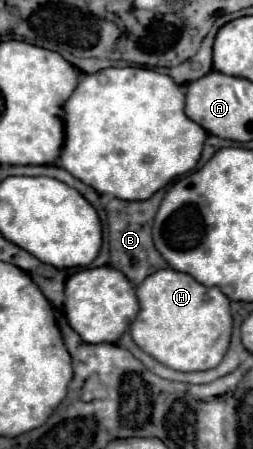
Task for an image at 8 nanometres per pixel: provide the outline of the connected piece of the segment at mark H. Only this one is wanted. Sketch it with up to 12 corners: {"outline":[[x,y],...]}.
{"outline":[[172,268],[138,288],[132,340],[180,372],[216,368],[230,300]]}

